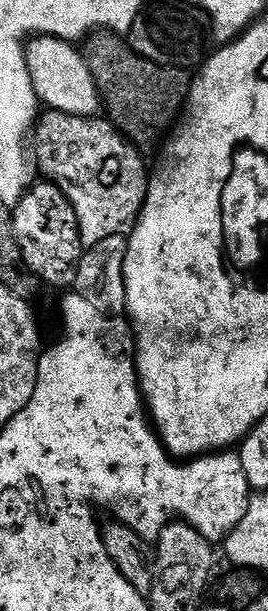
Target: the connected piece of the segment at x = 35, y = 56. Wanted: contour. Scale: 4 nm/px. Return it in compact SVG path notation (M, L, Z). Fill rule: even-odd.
M36 36L27 41L27 65L33 78L36 97L47 103L52 112L64 112L70 116L98 117L101 101L97 82L87 65L86 55L79 52L74 43L58 40L55 36Z

